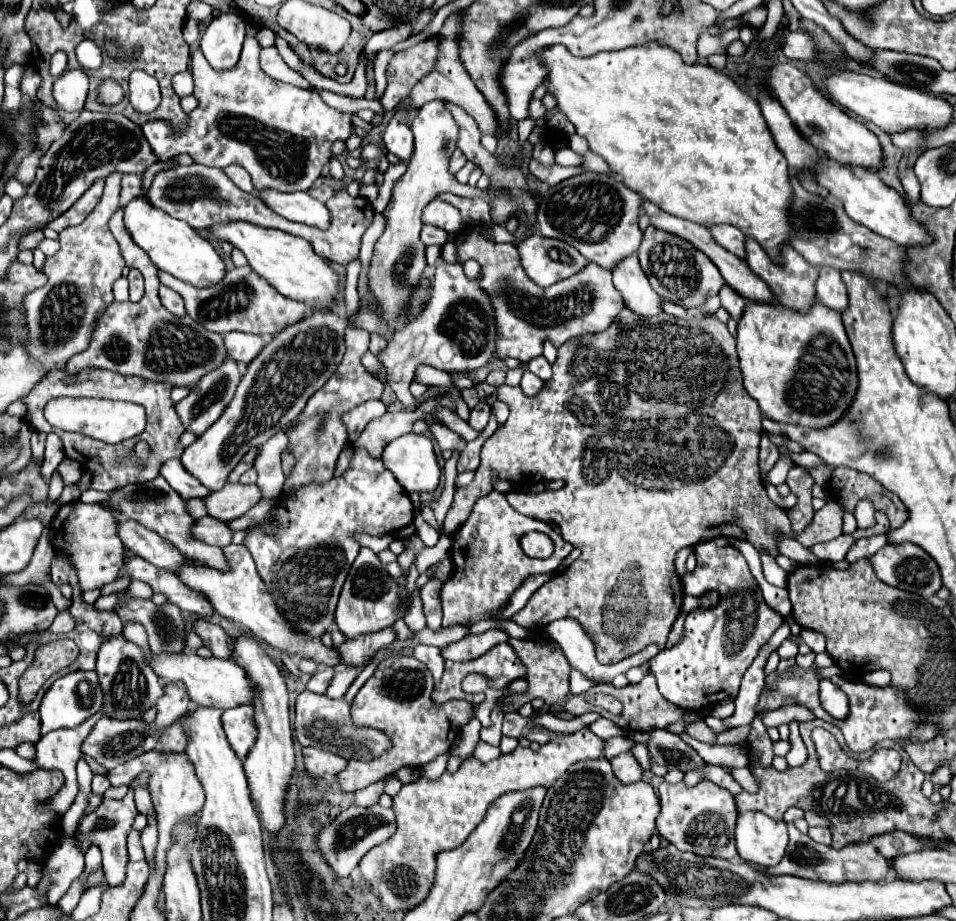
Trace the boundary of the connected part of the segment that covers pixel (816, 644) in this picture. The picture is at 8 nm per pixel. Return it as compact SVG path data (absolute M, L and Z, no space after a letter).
M802 629L800 637L802 637L802 641L806 641L806 645L808 645L814 653L826 651L826 641L824 641L822 633L818 633L818 631L814 631L814 629Z

